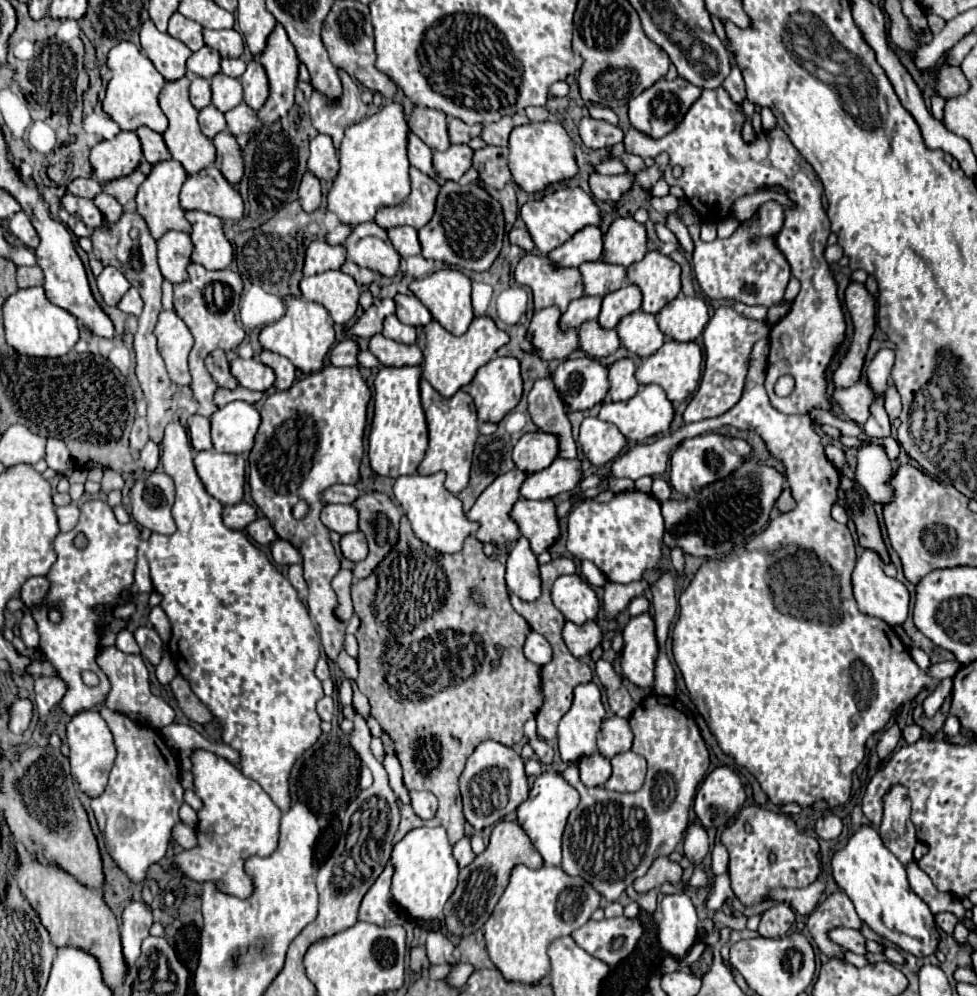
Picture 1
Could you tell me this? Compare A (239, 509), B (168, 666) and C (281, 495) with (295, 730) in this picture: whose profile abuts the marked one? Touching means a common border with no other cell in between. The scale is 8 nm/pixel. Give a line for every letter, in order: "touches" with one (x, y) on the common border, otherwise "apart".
A: touches (226, 525)
B: touches (173, 660)
C: touches (313, 624)

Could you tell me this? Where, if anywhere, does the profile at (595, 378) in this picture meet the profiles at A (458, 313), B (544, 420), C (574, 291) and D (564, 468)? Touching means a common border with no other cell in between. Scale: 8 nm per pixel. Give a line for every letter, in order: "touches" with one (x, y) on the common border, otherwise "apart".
A: apart
B: touches (558, 393)
C: apart
D: apart

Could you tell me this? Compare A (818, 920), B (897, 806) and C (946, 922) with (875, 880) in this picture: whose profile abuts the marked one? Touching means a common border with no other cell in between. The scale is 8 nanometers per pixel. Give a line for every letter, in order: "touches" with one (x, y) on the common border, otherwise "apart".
A: touches (852, 904)
B: touches (889, 849)
C: touches (935, 921)

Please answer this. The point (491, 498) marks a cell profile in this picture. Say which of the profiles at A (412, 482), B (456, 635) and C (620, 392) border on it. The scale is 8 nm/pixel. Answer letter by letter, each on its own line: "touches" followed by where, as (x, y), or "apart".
A: touches (474, 521)
B: touches (478, 539)
C: apart

